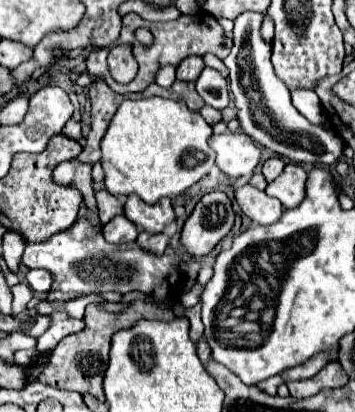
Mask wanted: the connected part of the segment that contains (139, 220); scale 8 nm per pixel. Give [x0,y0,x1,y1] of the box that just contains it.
[125,196,175,234]

